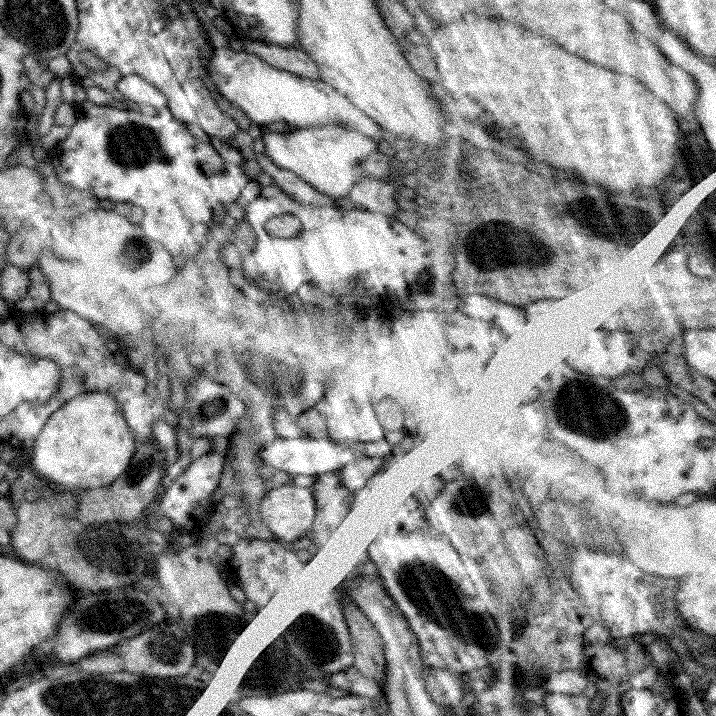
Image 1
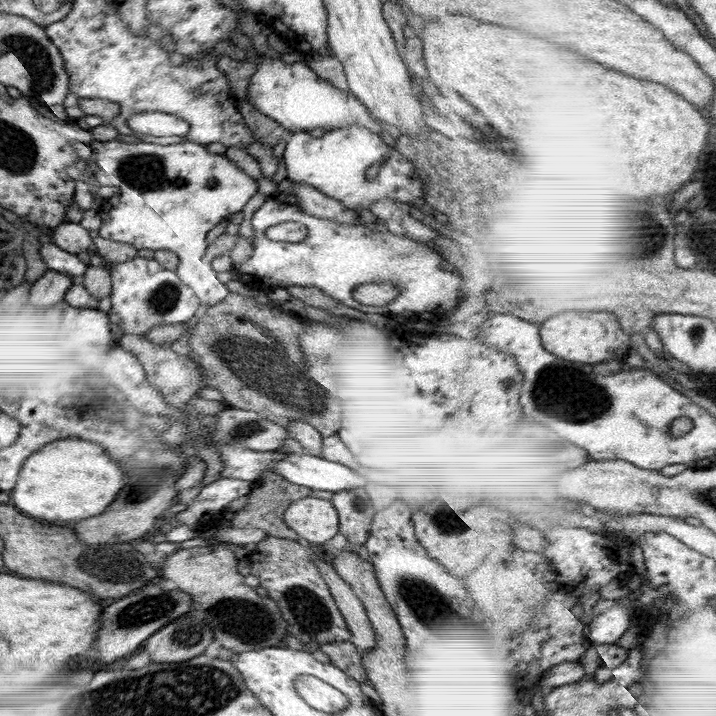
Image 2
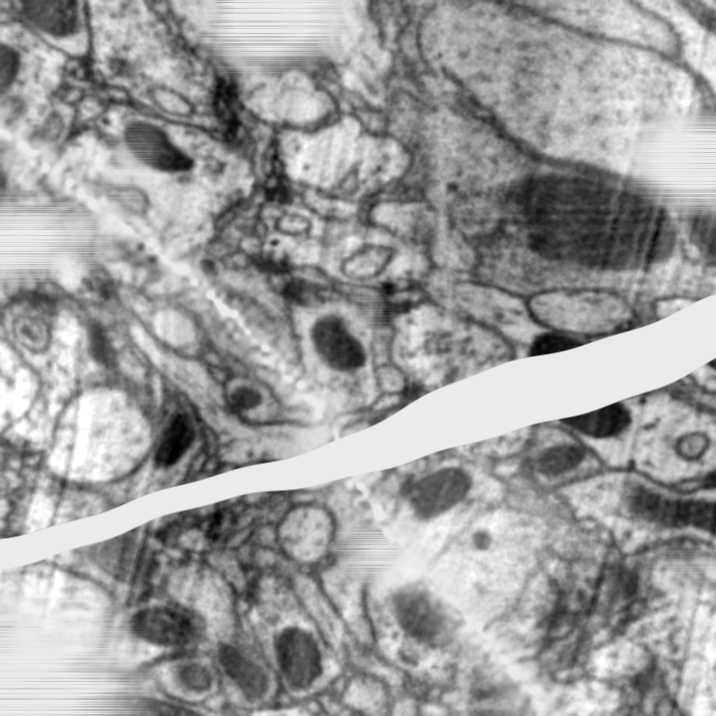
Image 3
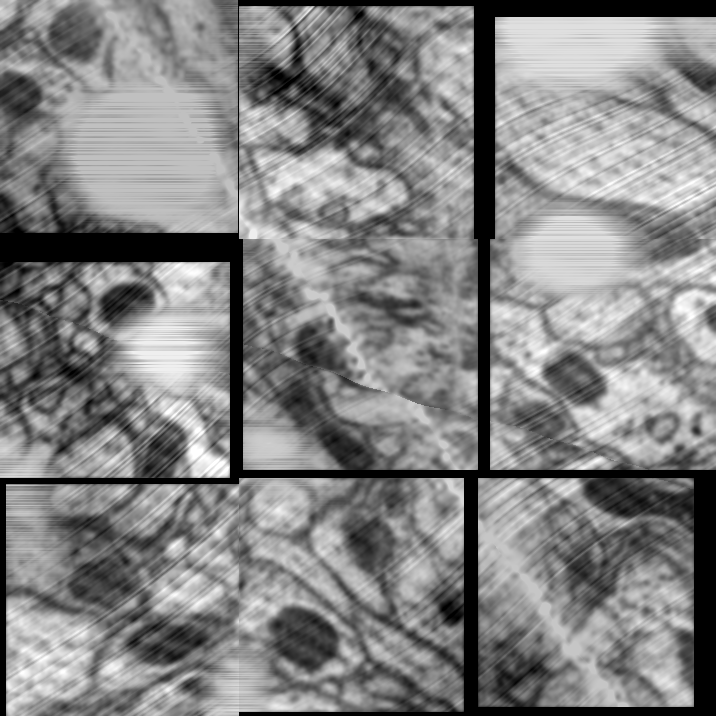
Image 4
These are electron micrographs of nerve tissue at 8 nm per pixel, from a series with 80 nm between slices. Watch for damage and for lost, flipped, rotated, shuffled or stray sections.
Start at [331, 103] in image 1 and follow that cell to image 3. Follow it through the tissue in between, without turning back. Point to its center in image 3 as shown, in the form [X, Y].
[283, 97]

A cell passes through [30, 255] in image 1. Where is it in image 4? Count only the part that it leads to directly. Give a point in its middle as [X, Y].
[32, 282]

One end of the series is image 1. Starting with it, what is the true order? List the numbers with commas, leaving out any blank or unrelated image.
1, 2, 3, 4

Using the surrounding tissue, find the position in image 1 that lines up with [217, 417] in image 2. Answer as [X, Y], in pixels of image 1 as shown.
[200, 387]

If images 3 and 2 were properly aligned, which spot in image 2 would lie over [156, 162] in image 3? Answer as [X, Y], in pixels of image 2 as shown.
[153, 189]

